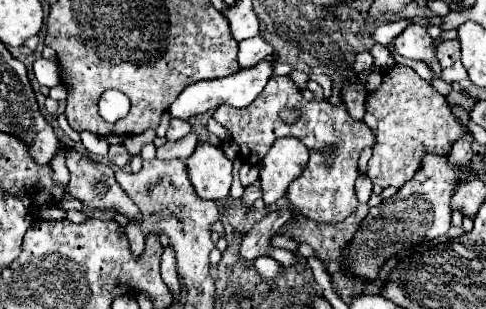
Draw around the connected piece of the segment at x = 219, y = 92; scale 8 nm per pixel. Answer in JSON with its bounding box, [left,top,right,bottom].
[169,60,273,120]

